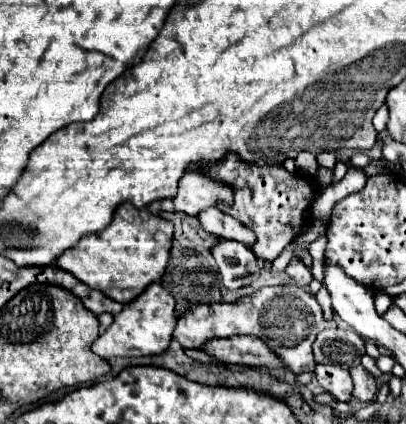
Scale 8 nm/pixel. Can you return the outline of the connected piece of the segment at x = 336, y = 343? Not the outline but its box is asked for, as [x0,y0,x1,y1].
[313,327,365,371]

